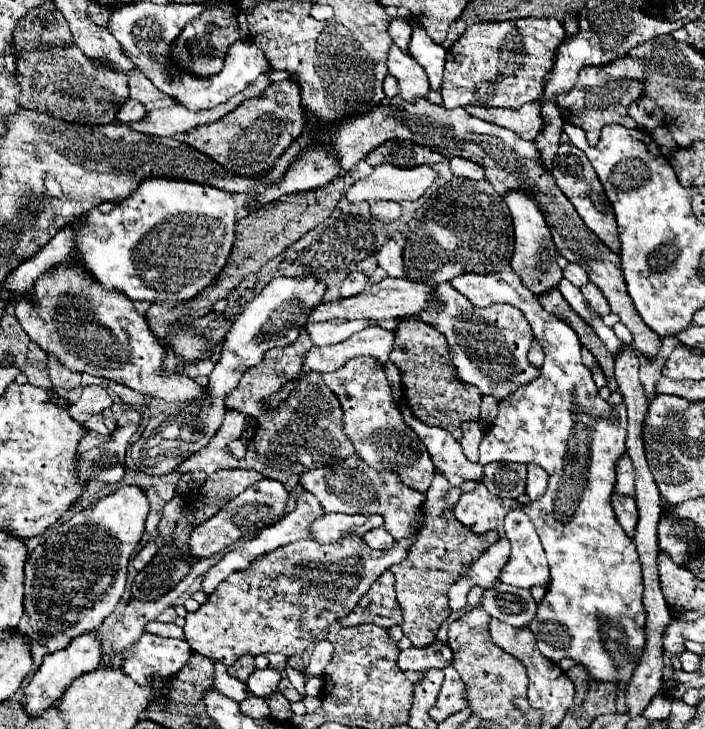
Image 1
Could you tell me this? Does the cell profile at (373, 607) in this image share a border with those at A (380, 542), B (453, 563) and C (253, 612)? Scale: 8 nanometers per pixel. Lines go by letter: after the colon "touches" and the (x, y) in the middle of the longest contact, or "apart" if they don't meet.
A: apart
B: touches (395, 596)
C: touches (362, 596)

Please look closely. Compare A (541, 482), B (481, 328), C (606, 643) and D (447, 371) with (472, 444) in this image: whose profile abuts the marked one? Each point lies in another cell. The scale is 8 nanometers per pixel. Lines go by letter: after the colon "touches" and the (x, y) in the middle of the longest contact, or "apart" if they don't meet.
A: apart
B: apart
C: touches (480, 444)
D: touches (464, 422)

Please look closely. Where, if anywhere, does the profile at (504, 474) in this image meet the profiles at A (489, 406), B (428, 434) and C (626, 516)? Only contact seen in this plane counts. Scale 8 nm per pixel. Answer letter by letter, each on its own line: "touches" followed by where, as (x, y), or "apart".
A: apart
B: touches (482, 473)
C: apart

